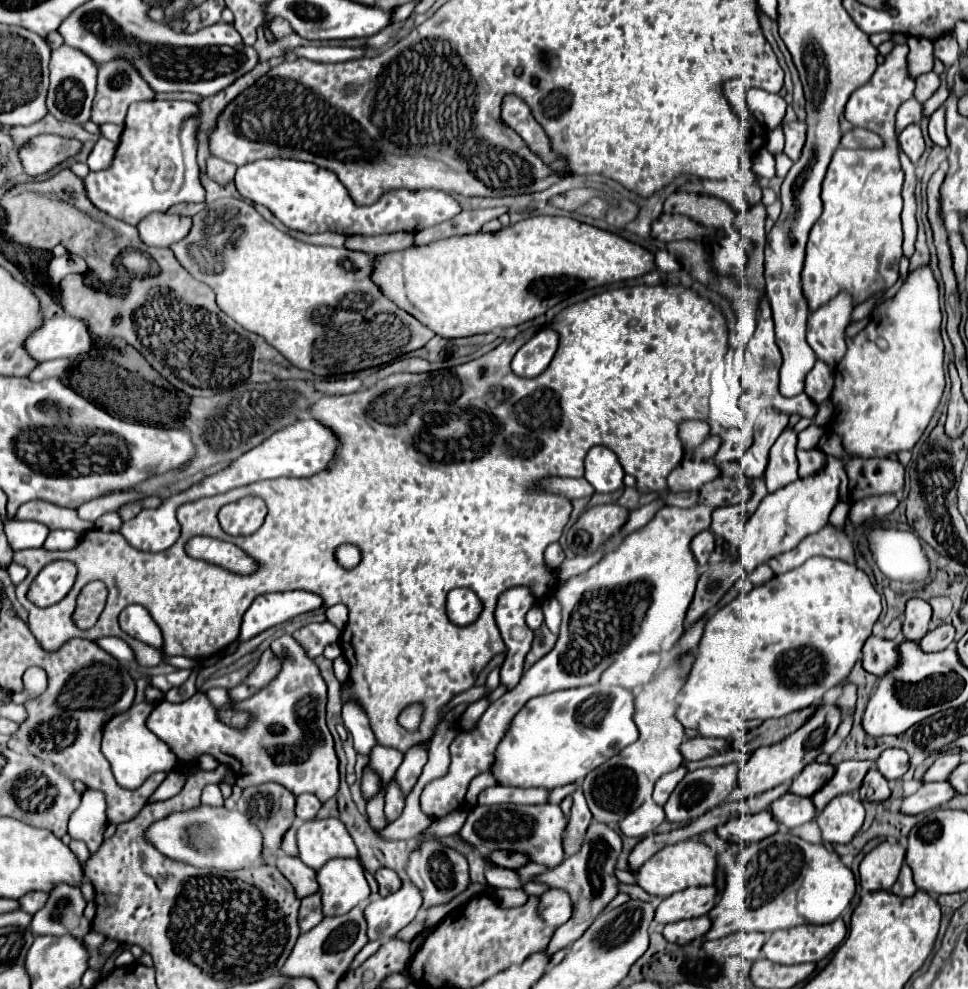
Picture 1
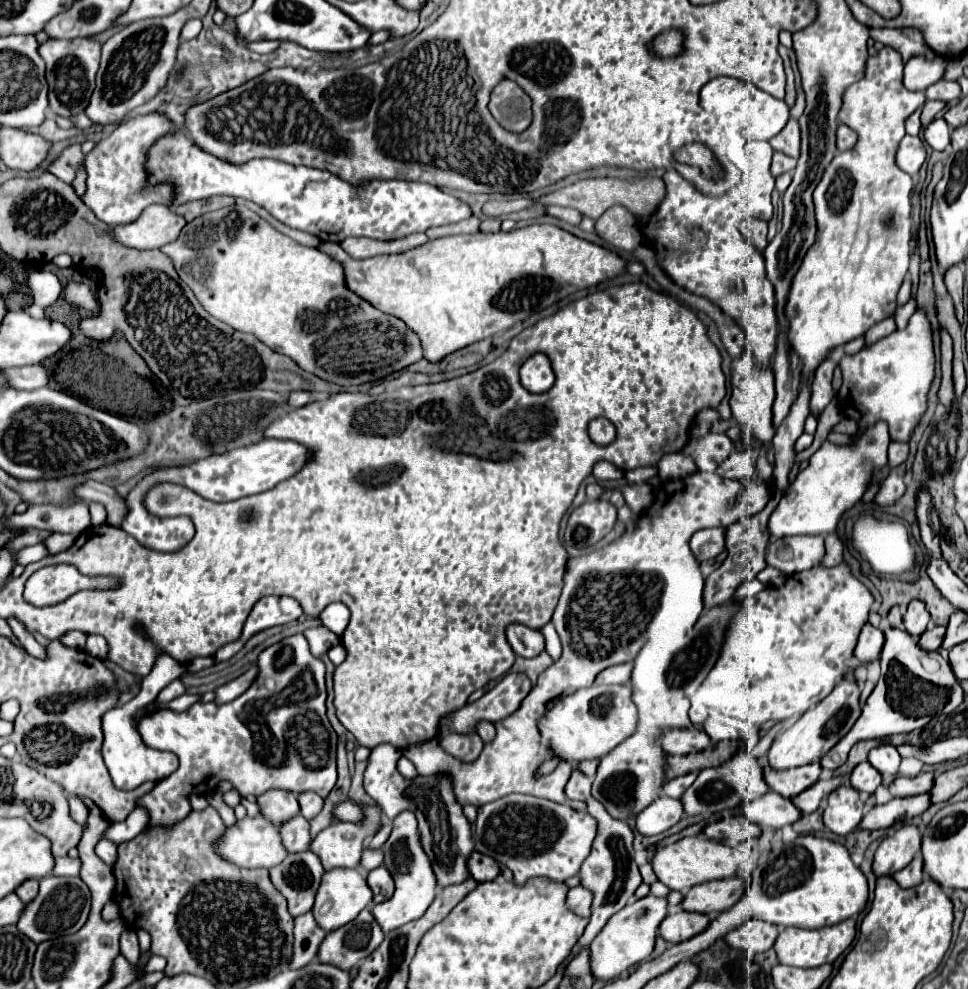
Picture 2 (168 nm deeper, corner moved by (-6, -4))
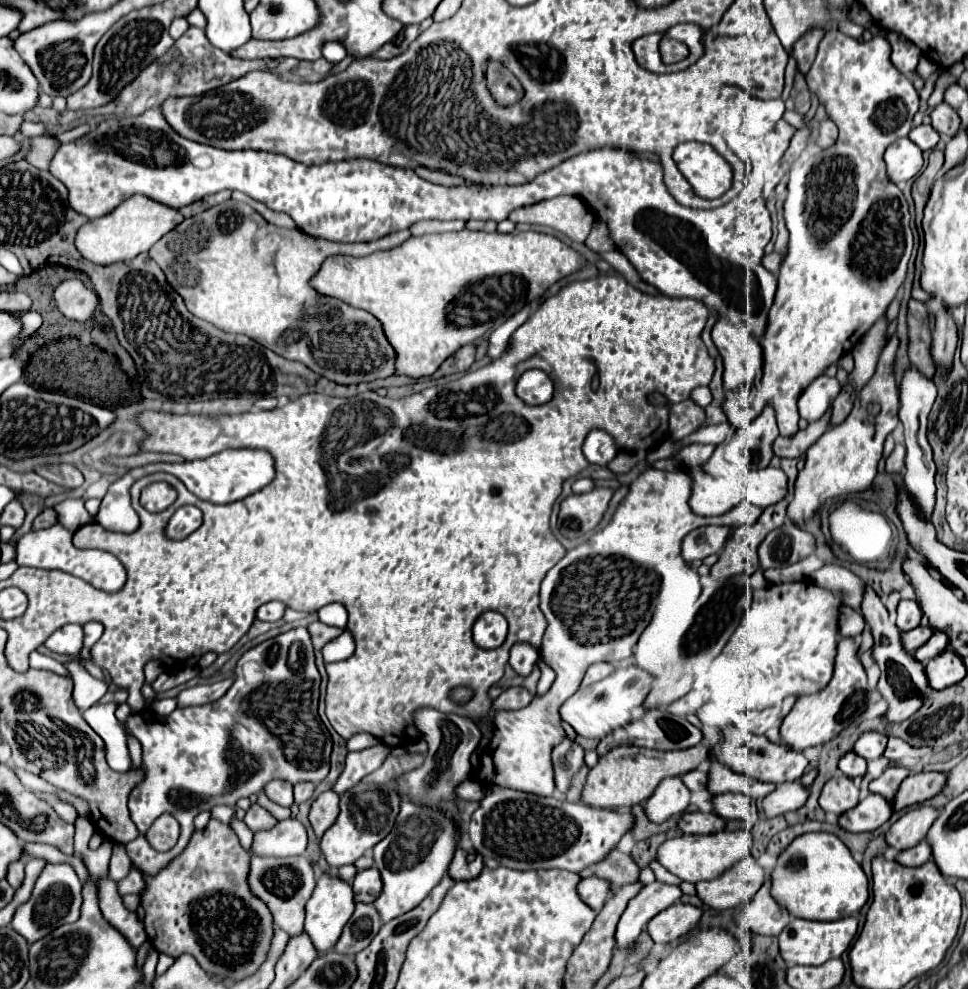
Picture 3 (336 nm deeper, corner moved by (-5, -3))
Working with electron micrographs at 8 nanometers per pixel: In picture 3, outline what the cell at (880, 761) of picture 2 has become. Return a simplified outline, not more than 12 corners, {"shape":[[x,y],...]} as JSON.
{"shape":[[863,733],[853,751],[863,759],[879,759],[887,735]]}

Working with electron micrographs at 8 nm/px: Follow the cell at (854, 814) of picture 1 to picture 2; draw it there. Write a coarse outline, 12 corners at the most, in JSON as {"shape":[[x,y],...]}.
{"shape":[[850,784],[830,792],[824,808],[828,830],[856,830],[864,804]]}

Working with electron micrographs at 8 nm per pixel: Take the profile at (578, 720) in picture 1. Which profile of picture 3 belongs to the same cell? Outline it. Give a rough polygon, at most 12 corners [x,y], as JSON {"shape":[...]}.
{"shape":[[631,665],[559,709],[577,735],[603,739],[633,721],[651,675]]}

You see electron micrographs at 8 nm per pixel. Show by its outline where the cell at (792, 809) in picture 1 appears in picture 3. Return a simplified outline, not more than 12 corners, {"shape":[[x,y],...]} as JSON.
{"shape":[[739,793],[713,797],[715,813],[753,825],[757,801]]}

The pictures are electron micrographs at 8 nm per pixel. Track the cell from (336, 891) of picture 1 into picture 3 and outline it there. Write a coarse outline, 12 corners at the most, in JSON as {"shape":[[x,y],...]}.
{"shape":[[321,873],[305,931],[319,953],[333,949],[355,909],[351,883]]}

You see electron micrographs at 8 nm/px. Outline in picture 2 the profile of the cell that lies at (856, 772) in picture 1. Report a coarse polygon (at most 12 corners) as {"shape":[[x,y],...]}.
{"shape":[[842,776],[818,780],[794,800],[802,814],[814,812]]}

